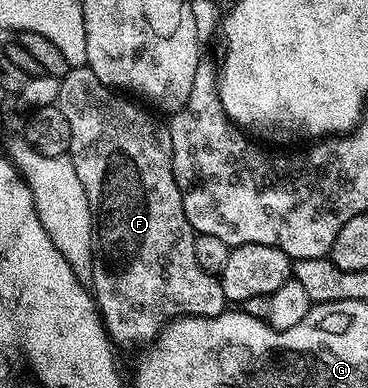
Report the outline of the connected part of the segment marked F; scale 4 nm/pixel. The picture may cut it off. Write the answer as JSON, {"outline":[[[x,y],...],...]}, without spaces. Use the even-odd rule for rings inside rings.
{"outline":[[[86,66],[68,67],[59,81],[57,106],[69,122],[69,155],[73,170],[77,170],[77,178],[81,178],[81,186],[85,186],[85,198],[89,198],[91,207],[95,257],[91,263],[89,288],[99,305],[107,335],[116,345],[150,345],[172,321],[184,317],[220,316],[229,301],[219,284],[219,277],[201,270],[193,255],[197,234],[189,218],[185,218],[181,190],[173,174],[170,127],[166,123],[158,124],[150,116],[152,113],[134,99],[107,88]]]}

